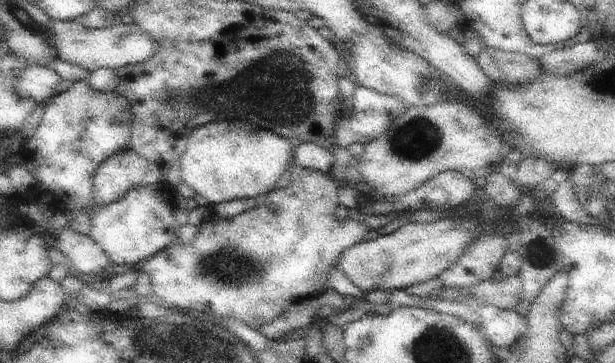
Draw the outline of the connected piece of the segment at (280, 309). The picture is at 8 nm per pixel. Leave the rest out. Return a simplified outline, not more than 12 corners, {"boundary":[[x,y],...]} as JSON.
{"boundary":[[289,184],[149,260],[160,304],[255,330],[317,297],[370,228]]}

